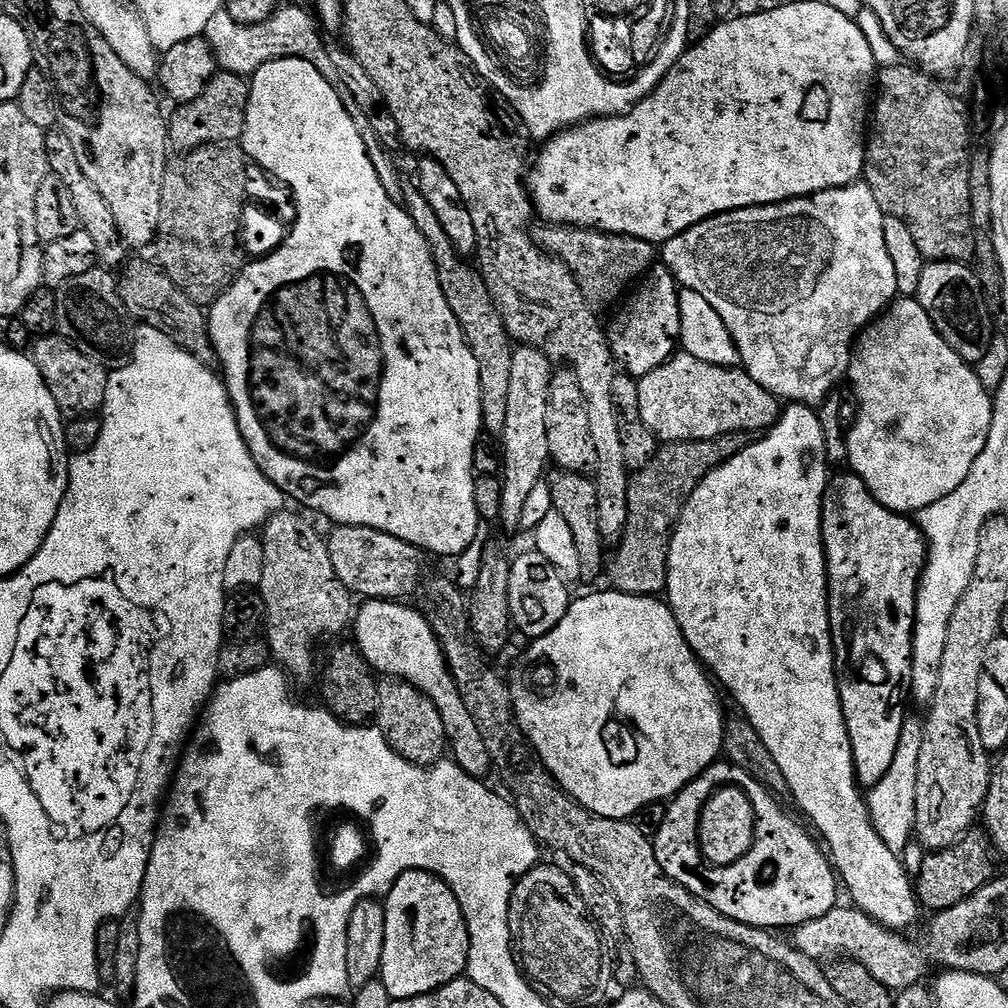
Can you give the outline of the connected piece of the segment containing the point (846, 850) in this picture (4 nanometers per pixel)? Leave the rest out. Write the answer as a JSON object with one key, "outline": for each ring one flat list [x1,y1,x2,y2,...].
{"outline":[[789,403,787,407,781,411,779,420,777,420,771,428,767,429,766,434,761,435,757,440,760,440,757,442,757,444,756,441,749,443,748,447,744,448,738,454,734,454,734,458,730,458,725,464,718,466,710,474,706,474,706,478,702,478,702,482,694,490,694,494,690,494,690,498,686,502,686,506,682,510,680,519,677,520,675,529,668,541,668,587,666,589,666,603,676,616,678,626,682,630,682,634,686,638,686,642,688,645,690,645,690,647,692,647,692,651,696,653,697,660,699,660,700,663,704,665,705,669,707,669,707,671,711,673,711,675,715,677,717,681,719,681,719,683,722,685,722,688,722,683,724,683,725,689,723,688,723,691,725,693,728,691,729,694,736,699,737,706,745,712,741,713,743,713,743,715,746,717,748,723,754,726,754,730,762,738,762,742,766,746,766,750,770,750,770,754,774,758,774,762,778,762,778,770,782,770,782,778,786,778,786,782,788,783,787,791,789,793,792,792,793,798,796,799,797,806,800,807,806,815,808,815,809,821,807,820,807,823,811,825,813,829,815,829,815,831,818,833,818,836,818,831,820,831,821,837,819,836,819,839,826,845,827,851,830,853,830,859,834,865,835,871,838,873,839,879,842,881,843,887,844,884,846,887,848,887,848,892,850,895,852,895,851,903,855,905,855,907,859,908,860,911,865,912,866,915,871,918,871,920,876,920,879,922,879,924,884,925,885,928,890,928,893,930,905,930,904,928,910,927,911,924,919,918,920,912,922,913,922,908,917,901,916,890,913,881,910,879,910,872,908,876,907,870,904,869,903,862,900,861,903,859,901,859,897,853,892,852,890,850,890,846,886,846,886,842,882,842,882,838,878,834,878,830,874,830,874,826,872,825,872,816,868,812,868,806,865,797,862,795,862,789,856,779,856,767,852,761,852,747,850,746,850,738,848,737,848,728,844,725,844,711,840,705,838,652,834,647,832,627,830,626,830,618,828,617,828,562,824,559,824,531,822,531,820,528,822,526,822,522,824,521,824,492,828,489,830,465,828,462,828,455,826,454,826,442,824,441,822,422,820,421,817,409,807,404]]}

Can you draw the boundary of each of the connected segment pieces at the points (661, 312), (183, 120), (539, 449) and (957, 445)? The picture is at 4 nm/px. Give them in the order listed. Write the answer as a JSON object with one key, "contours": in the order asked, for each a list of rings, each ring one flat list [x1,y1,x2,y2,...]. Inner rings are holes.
{"contours":[[[653,267,650,275,639,285,639,288,640,292,631,293,632,301,629,302,624,316,614,317,612,325,609,323,606,328,614,358,619,367,632,378,650,374,650,370,665,364,677,351,680,338,681,289,677,285,675,276,667,267]],[[217,71,206,90,202,90,202,94,198,94,198,98,190,103,179,105,175,109,177,112,167,121,171,151,183,154,204,148,208,144,232,144,239,141,244,135,249,87,249,81,245,77]],[[520,346,515,349,511,363,509,406,506,411,505,430,502,435,502,487,499,489,500,514,499,523,504,523,514,530,520,528,522,522,522,505,528,495,545,479,544,467,550,464,546,434,546,408,554,385,554,364,539,348]],[[914,298,897,299,887,311,877,316,859,333,852,350,852,360,848,364,847,374,847,379,852,380,853,386,856,387,856,400,860,403,860,413,857,414,853,424,851,421,850,431,847,433,848,464,854,475,868,487,870,494,882,507,901,514,918,514,934,506,934,502,946,498,946,494,954,494,954,490,958,490,958,486,966,482,966,474,970,474,970,466,974,466,978,454,982,454,992,425,992,396,984,389,984,384,976,371,973,365,966,363,944,341,942,334,938,334,934,322,930,322,930,314,926,314,926,310,922,310,922,306]]]}

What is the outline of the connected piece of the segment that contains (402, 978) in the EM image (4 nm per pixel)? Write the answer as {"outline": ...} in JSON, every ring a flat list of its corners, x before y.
{"outline":[[403,872,383,897,386,914,386,938,382,946,379,981,386,986,393,1000,409,1000,430,994,451,980,461,979,468,966,468,932,466,918,458,898,432,872]]}

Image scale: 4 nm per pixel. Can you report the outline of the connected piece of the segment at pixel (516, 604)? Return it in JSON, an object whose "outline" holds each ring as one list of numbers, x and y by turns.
{"outline":[[529,550,525,556,515,557,511,561,511,572,509,574,509,604,512,611,513,625,527,638,544,636,566,614,570,603,568,596,569,585,566,583,560,571,542,554,535,550]]}

